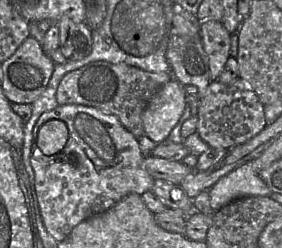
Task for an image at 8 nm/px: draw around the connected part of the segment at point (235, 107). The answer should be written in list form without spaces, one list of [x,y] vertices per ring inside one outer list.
[[[241,79],[231,83],[211,81],[207,87],[204,98],[199,102],[197,113],[197,133],[211,148],[231,149],[241,145],[266,126],[264,105],[256,93]]]

